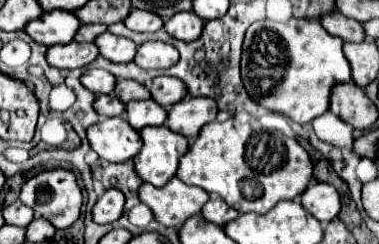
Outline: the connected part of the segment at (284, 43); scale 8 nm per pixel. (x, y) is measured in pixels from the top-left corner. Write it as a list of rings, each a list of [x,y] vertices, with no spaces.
[[[292,17],[286,23],[276,21],[256,21],[248,27],[242,47],[242,81],[248,95],[262,107],[282,113],[296,123],[310,123],[318,115],[326,113],[330,107],[330,91],[336,83],[350,81],[350,63],[342,51],[344,41],[340,37],[328,35],[328,31],[318,21]]]

